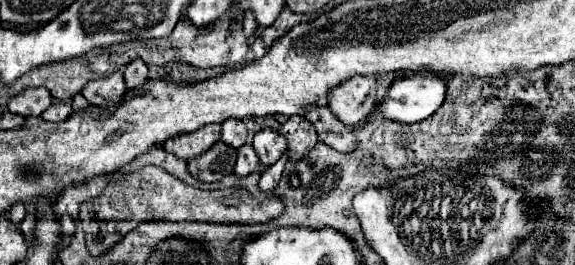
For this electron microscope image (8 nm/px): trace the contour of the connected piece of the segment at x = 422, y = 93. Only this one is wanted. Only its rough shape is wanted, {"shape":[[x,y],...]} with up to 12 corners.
{"shape":[[398,77],[380,101],[396,123],[428,119],[444,101],[446,77]]}

